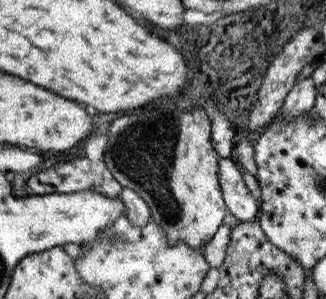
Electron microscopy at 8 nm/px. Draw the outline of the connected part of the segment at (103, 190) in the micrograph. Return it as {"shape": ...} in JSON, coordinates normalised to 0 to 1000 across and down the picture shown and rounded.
{"shape":[[[264,518],[172,542],[83,602],[98,649],[221,649],[298,642],[316,656],[359,656],[365,609],[331,575],[316,538],[279,542]]]}

